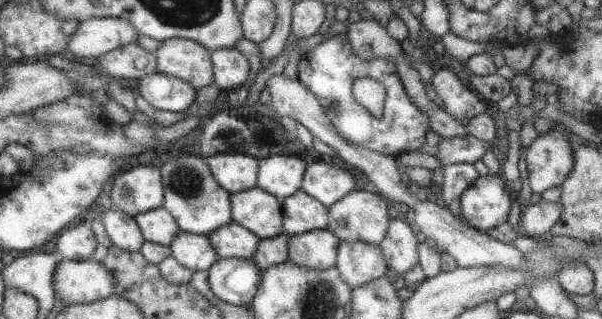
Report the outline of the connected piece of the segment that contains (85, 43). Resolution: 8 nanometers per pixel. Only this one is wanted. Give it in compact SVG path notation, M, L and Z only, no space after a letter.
M112 17L89 18L78 23L65 49L68 49L69 56L76 59L98 59L112 49L136 43L136 38L138 33L128 21Z

